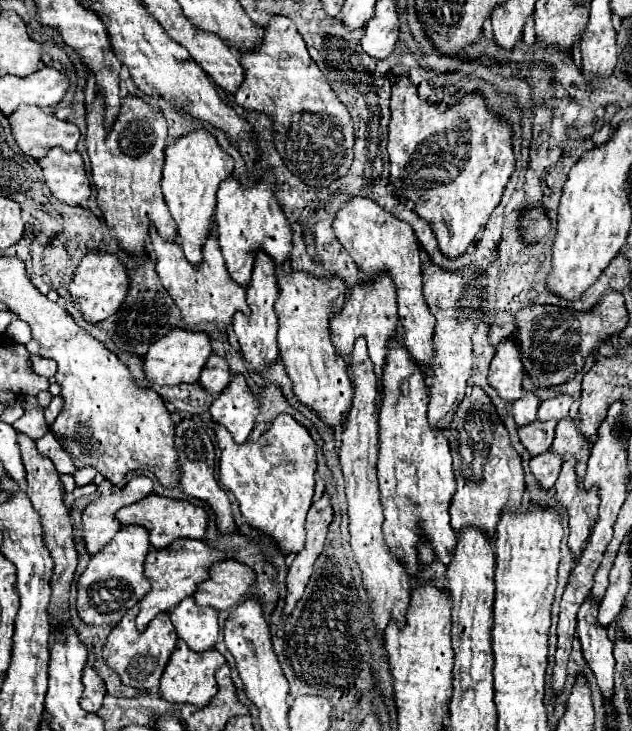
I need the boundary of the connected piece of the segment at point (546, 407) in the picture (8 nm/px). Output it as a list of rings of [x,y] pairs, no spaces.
[[[554,395],[544,399],[538,409],[538,419],[564,419],[570,411],[572,401],[572,395]]]

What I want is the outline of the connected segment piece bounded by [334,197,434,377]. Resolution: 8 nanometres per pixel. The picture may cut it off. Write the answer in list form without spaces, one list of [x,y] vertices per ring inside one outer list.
[[[350,197],[350,201],[346,201],[336,213],[334,231],[338,241],[346,247],[346,251],[352,255],[356,265],[366,273],[366,277],[372,277],[374,273],[386,269],[394,279],[398,291],[398,315],[404,327],[404,345],[408,347],[414,361],[418,361],[418,365],[422,365],[430,377],[430,363],[434,355],[432,347],[434,317],[430,315],[428,305],[422,297],[422,267],[414,229],[402,219],[388,213],[374,199]]]

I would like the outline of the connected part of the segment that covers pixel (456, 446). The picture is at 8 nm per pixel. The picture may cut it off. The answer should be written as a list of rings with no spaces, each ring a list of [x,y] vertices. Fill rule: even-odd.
[[[474,385],[470,395],[460,401],[450,429],[446,429],[446,437],[454,457],[454,475],[458,485],[450,503],[450,525],[454,525],[454,531],[476,525],[492,537],[504,505],[522,503],[524,471],[522,457],[512,447],[508,429],[504,427],[492,399],[482,387]]]

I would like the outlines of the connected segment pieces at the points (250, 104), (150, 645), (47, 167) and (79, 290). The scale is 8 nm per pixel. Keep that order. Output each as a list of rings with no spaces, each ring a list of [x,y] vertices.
[[[282,15],[270,17],[260,45],[240,51],[240,65],[246,69],[246,77],[234,99],[244,109],[256,109],[274,121],[276,149],[286,167],[312,187],[328,187],[334,179],[346,175],[354,157],[352,119],[308,55],[296,25]]]
[[[132,607],[122,617],[122,621],[112,629],[112,633],[108,635],[108,641],[104,645],[104,659],[120,675],[124,685],[130,685],[136,689],[146,689],[146,691],[158,691],[166,661],[170,659],[170,653],[174,651],[176,641],[178,641],[176,629],[174,629],[168,613],[158,613],[158,617],[154,617],[154,621],[150,621],[150,625],[144,631],[138,631],[134,625],[136,615],[138,615],[138,609]]]
[[[54,147],[44,159],[40,159],[40,165],[44,169],[44,179],[58,201],[68,205],[84,205],[92,195],[80,153],[66,153],[64,149]]]
[[[108,251],[86,253],[76,269],[74,281],[68,287],[76,307],[84,315],[84,319],[92,321],[92,323],[98,323],[98,321],[114,315],[118,311],[118,305],[122,305],[122,301],[126,299],[126,289],[130,289],[128,267],[118,259],[116,253],[108,253]]]

